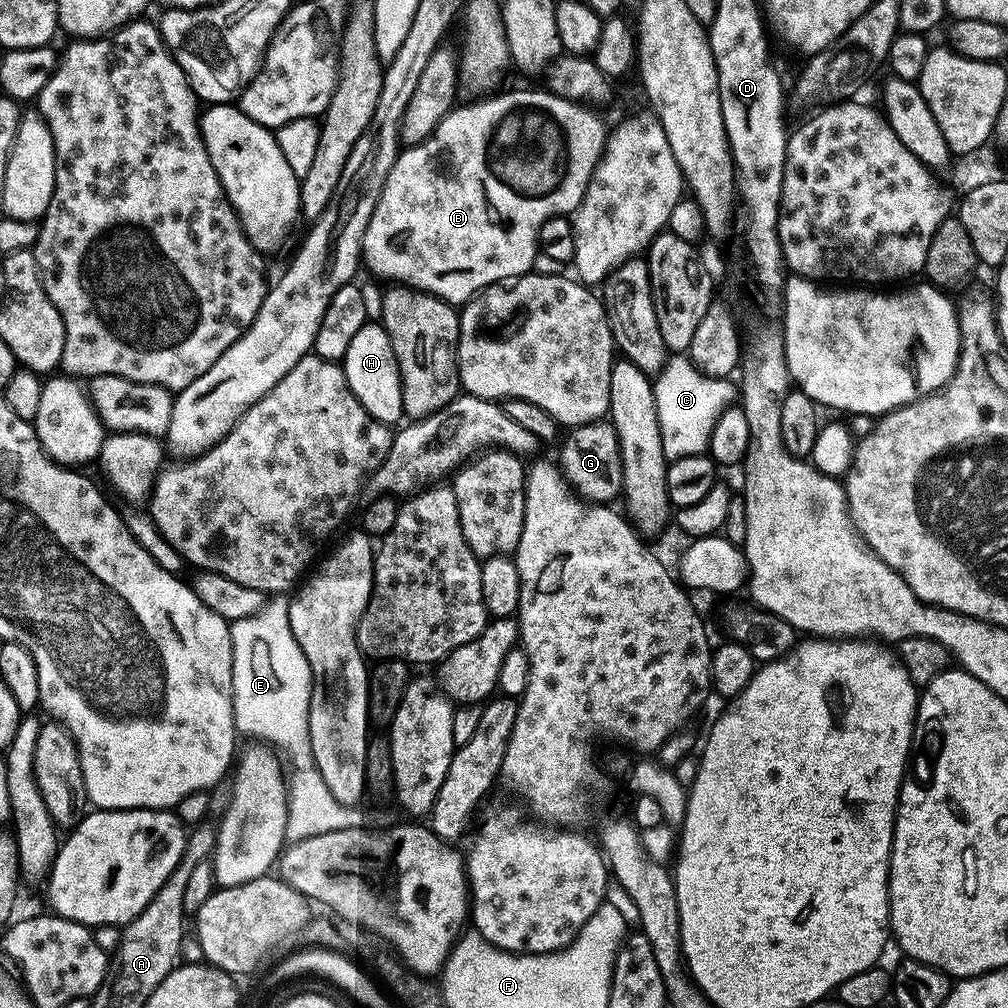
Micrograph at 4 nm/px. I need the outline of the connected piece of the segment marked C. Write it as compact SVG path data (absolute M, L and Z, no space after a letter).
M676 354L655 377L658 426L662 434L662 450L669 461L683 456L699 456L705 451L712 437L714 426L721 413L737 399L738 388L733 381L719 376L705 376L691 359Z

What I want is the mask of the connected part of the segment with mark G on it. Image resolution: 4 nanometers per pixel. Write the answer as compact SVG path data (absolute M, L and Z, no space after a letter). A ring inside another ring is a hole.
M611 422L581 424L573 427L564 440L564 449L560 452L559 467L565 480L585 501L612 502L621 495L624 486L624 471L620 461L620 443Z

